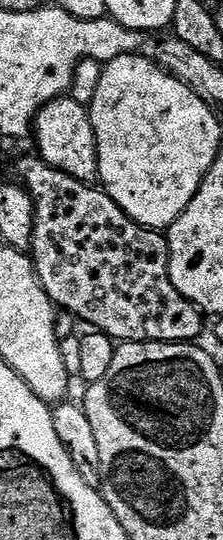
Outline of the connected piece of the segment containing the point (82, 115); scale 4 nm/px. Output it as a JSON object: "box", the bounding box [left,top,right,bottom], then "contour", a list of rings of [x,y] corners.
{"box":[34,97,100,185],"contour":[[[61,97],[50,101],[36,114],[34,124],[34,140],[39,158],[49,163],[54,169],[74,177],[89,185],[95,184],[100,178],[98,165],[98,149],[94,137],[94,125],[89,108],[78,105],[70,97]]]}

